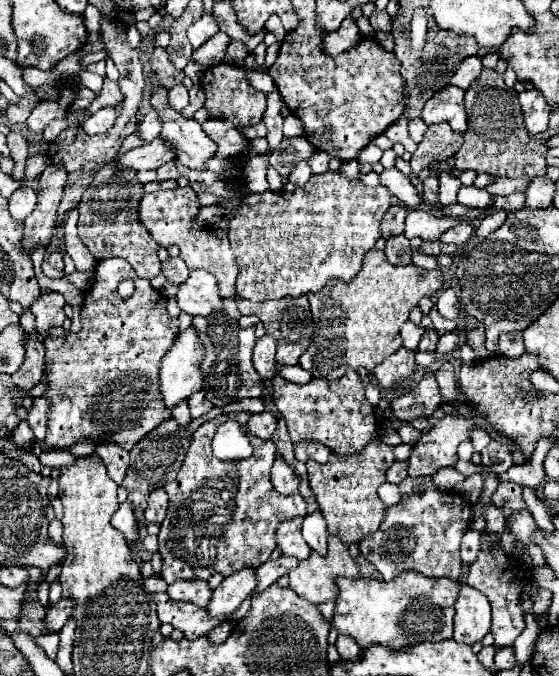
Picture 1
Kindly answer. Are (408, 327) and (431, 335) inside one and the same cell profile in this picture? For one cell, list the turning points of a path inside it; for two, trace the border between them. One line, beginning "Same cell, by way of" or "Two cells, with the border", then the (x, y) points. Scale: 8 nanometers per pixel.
Two cells, with the border (417, 351), (417, 346), (419, 345), (421, 338), (423, 337), (425, 328)

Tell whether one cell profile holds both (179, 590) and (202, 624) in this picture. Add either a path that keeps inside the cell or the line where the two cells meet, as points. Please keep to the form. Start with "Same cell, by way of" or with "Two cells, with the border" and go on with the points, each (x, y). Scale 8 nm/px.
Two cells, with the border (166, 592), (173, 600), (196, 604), (197, 606), (199, 606), (199, 608), (206, 608)

